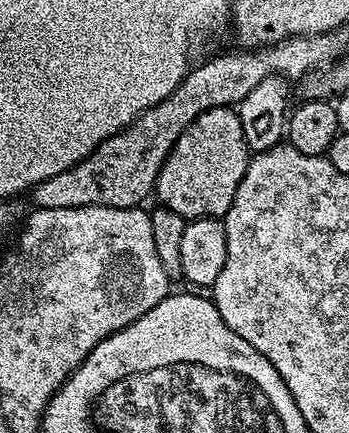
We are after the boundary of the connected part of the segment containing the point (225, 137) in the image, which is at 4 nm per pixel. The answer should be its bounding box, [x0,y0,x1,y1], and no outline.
[153,107,252,220]

